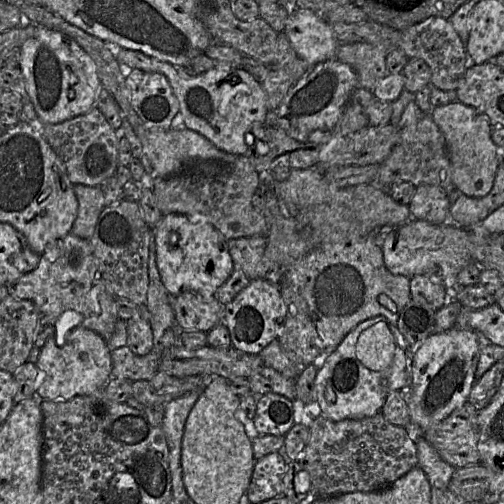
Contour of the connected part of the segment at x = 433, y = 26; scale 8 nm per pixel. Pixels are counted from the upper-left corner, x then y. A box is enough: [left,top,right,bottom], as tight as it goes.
[398,16,470,90]

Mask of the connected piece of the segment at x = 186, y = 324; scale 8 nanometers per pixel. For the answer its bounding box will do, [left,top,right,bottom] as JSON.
[171,292,223,332]

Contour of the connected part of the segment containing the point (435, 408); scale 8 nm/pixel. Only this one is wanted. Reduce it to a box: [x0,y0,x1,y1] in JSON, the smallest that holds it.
[408,327,482,432]

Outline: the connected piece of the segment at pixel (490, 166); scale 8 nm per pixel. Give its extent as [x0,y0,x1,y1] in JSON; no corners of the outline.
[429,100,500,198]

